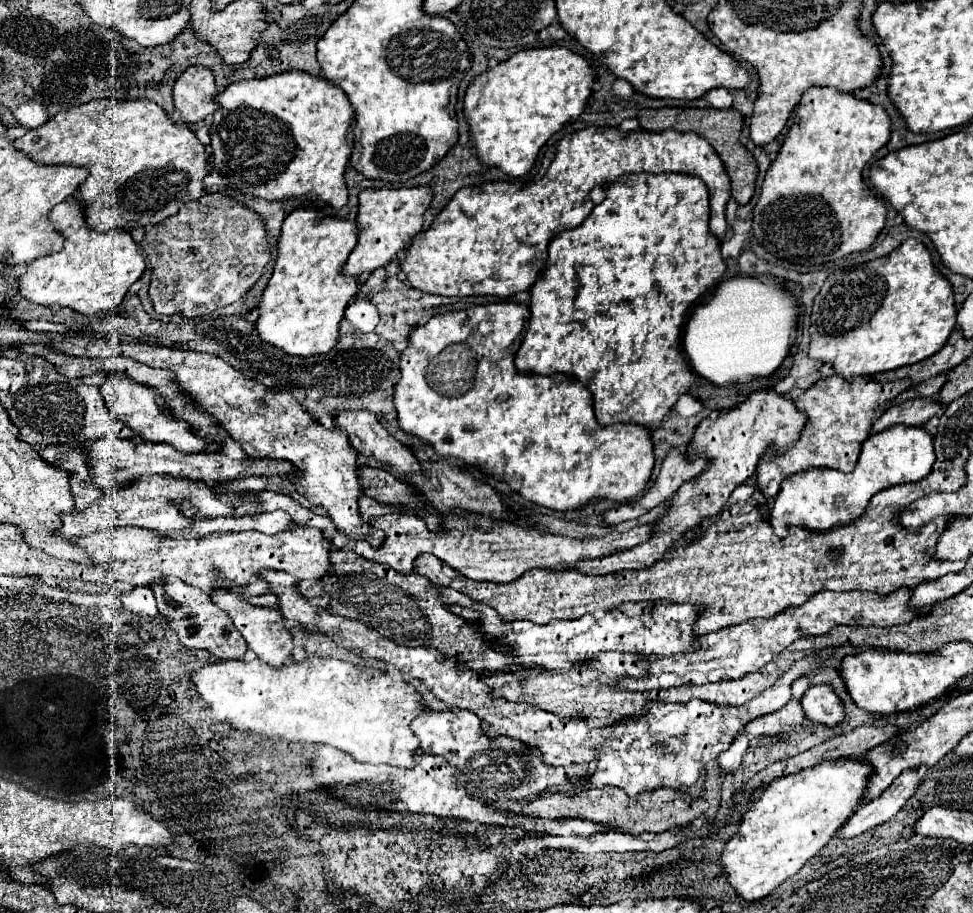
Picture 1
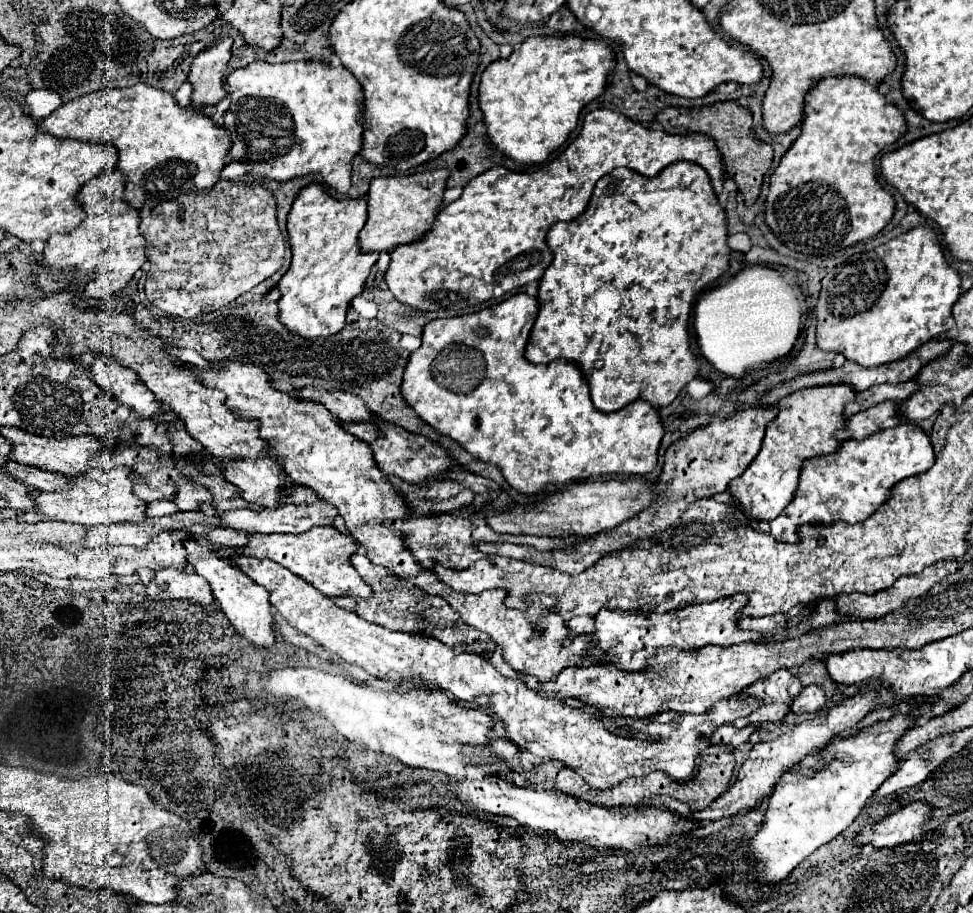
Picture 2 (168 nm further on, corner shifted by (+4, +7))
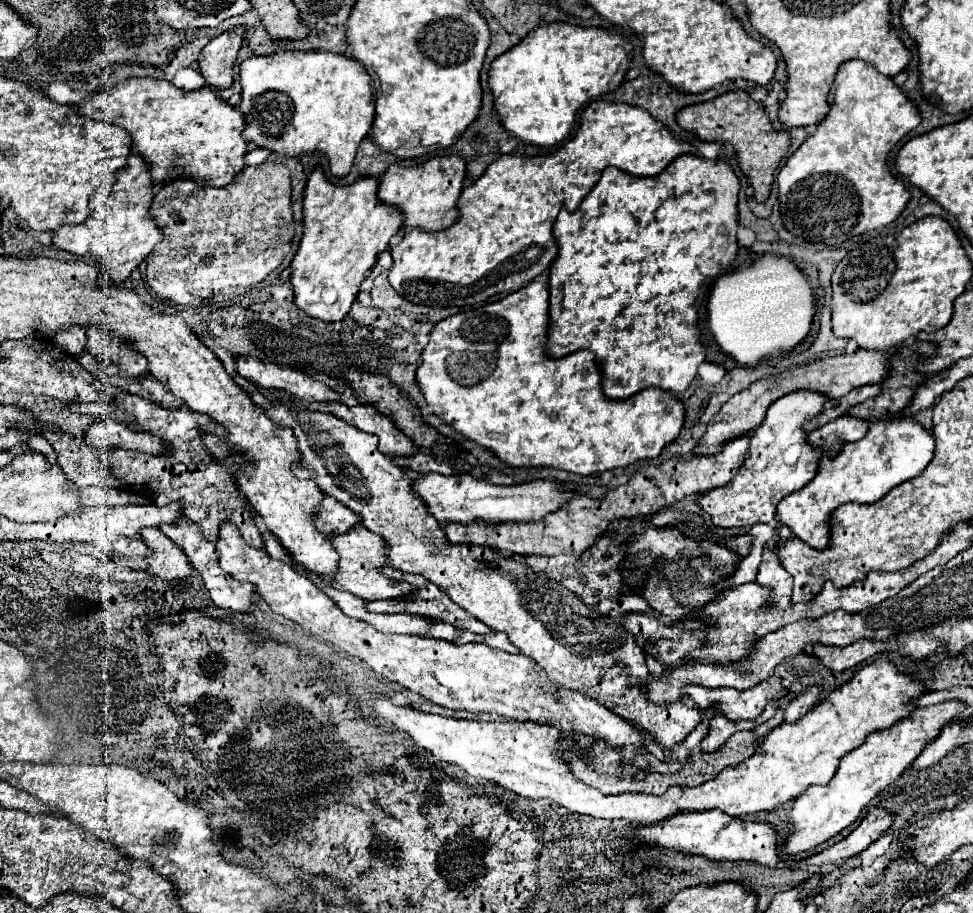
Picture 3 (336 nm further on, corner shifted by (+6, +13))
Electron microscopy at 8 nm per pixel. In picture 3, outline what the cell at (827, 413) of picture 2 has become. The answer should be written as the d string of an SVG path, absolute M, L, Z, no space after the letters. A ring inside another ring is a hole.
M794 391L788 393L784 397L780 397L776 403L770 405L766 419L762 421L762 425L752 433L750 439L750 447L748 453L744 455L744 463L738 467L738 473L734 475L734 479L722 487L714 487L706 493L702 493L698 497L698 505L712 517L714 527L742 527L742 529L750 529L756 523L770 523L774 521L776 515L776 505L780 503L780 499L784 499L786 495L802 489L804 485L808 485L808 481L812 481L812 477L816 475L818 469L818 461L820 461L820 453L814 451L808 443L806 443L806 435L802 431L804 423L818 415L822 411L826 397L814 391Z

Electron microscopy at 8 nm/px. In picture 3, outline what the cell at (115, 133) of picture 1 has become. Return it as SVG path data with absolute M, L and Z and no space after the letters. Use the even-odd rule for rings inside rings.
M150 77L128 79L116 85L116 89L94 93L92 99L78 105L78 111L84 117L116 123L126 129L132 137L134 151L152 165L156 189L176 179L196 177L206 181L206 185L224 187L244 169L244 155L250 151L250 141L242 137L244 115L210 87L182 91L170 81Z

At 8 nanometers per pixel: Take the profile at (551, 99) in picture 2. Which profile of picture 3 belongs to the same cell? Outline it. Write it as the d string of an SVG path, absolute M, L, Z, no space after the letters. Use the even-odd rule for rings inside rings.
M556 21L556 23L530 31L526 39L522 39L516 47L496 57L490 69L490 87L494 93L494 107L498 115L502 117L502 125L508 129L512 137L522 139L532 145L552 147L564 141L570 135L570 129L576 119L576 111L584 103L600 95L612 93L614 89L620 87L620 83L624 81L630 69L628 51L632 57L632 49L634 47L632 43L628 43L626 37L602 27L584 29L578 25Z

